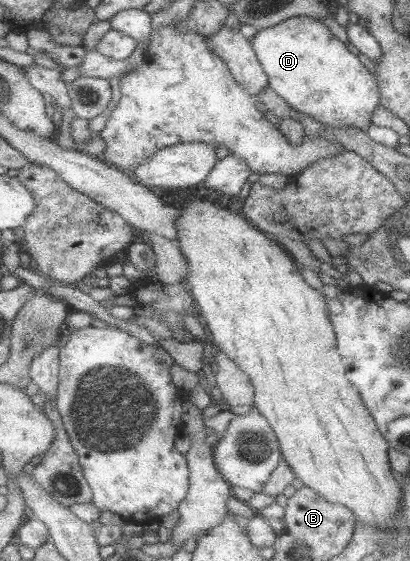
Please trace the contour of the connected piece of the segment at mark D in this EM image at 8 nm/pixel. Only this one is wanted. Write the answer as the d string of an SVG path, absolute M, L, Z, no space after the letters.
M294 16L278 25L273 25L272 27L259 30L256 37L252 41L254 49L257 51L259 61L262 63L264 70L269 75L270 86L274 88L280 97L283 97L293 109L297 109L300 113L311 117L312 119L317 119L320 123L327 125L328 127L359 127L360 129L366 129L372 125L372 119L374 119L374 111L380 107L382 99L380 95L380 85L378 85L377 78L368 71L368 67L360 61L358 55L354 55L348 51L346 43L340 41L334 36L334 33L320 22L318 18L312 16Z

